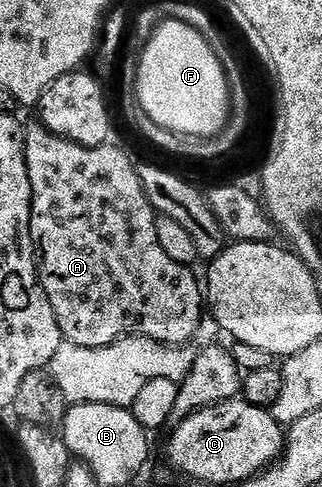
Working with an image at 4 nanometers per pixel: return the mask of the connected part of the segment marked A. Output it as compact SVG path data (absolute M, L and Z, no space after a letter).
M33 121L25 127L25 160L27 161L27 177L31 181L31 237L37 252L37 275L41 278L41 287L47 293L47 301L51 301L51 309L55 313L55 321L59 325L64 342L83 345L91 349L99 349L111 345L126 335L147 337L151 341L159 341L168 347L189 345L197 338L197 330L203 314L203 287L197 284L190 268L179 261L171 261L167 253L159 245L159 236L155 233L157 212L151 201L147 201L147 193L143 189L143 181L137 172L138 164L121 147L113 147L112 142L101 147L84 147L70 139L51 134L41 122Z

